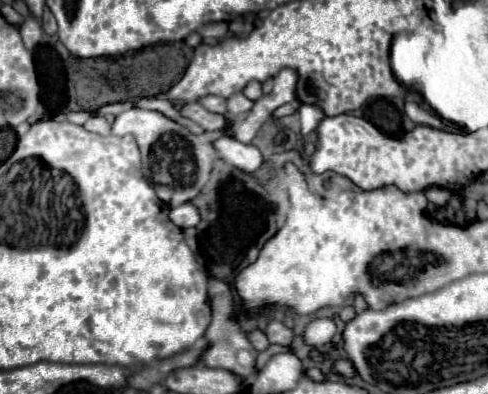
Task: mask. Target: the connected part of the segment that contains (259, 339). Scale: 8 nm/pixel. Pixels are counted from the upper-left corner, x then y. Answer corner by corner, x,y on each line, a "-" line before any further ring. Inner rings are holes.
255,329
255,331
251,331
251,333
249,333
249,341
251,341
251,345
253,345
257,351
263,351
263,349
267,349
267,347
269,347
265,333
263,333
263,331
259,331
259,329

